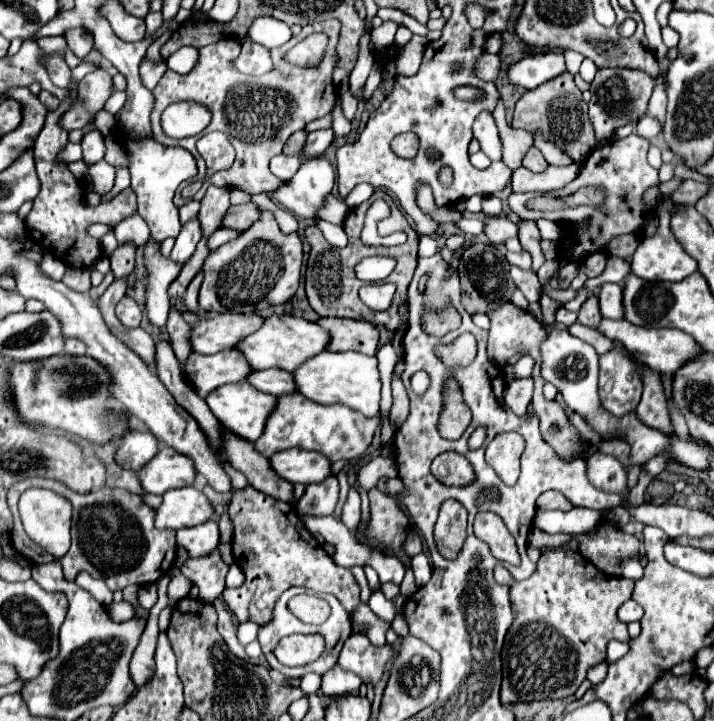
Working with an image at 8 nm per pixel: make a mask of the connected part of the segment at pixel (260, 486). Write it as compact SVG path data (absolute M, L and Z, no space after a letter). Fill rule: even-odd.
M223 430L223 444L225 444L225 456L231 462L231 466L237 468L239 472L243 472L255 490L265 492L267 496L285 500L287 504L295 506L293 484L287 484L285 480L281 480L271 470L267 458L263 458L259 452L255 452L251 442L245 442Z

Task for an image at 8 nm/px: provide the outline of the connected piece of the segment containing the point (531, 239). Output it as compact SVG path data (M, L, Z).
M519 220L519 240L521 240L521 246L525 246L531 252L531 256L533 256L531 268L537 272L541 268L541 264L545 262L545 256L539 248L541 236L539 236L539 230L533 220Z

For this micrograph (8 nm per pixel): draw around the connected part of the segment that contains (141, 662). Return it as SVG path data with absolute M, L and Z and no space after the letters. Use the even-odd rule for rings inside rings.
M163 576L157 586L159 586L159 600L157 604L151 608L149 612L149 622L147 622L147 628L141 636L141 642L131 658L131 664L129 664L129 674L133 676L137 688L149 684L149 680L153 678L153 656L155 656L155 648L157 648L157 636L159 636L159 628L157 628L157 616L159 612L167 606L167 584L169 584L169 578Z

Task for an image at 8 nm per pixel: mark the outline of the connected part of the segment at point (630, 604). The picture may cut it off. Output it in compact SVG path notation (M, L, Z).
M627 600L621 608L619 608L619 620L621 622L635 622L635 620L641 620L643 616L643 608L635 604L635 600Z

